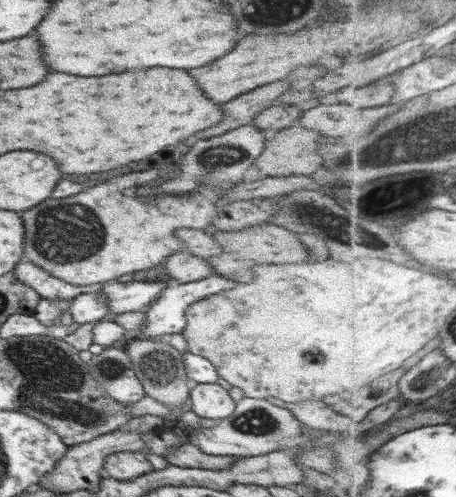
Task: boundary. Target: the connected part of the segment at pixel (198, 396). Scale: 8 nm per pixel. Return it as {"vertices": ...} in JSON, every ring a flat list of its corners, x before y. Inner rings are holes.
{"vertices":[[197,383,189,392,187,404,200,418,222,419,234,411,235,403,228,395,216,383]]}

